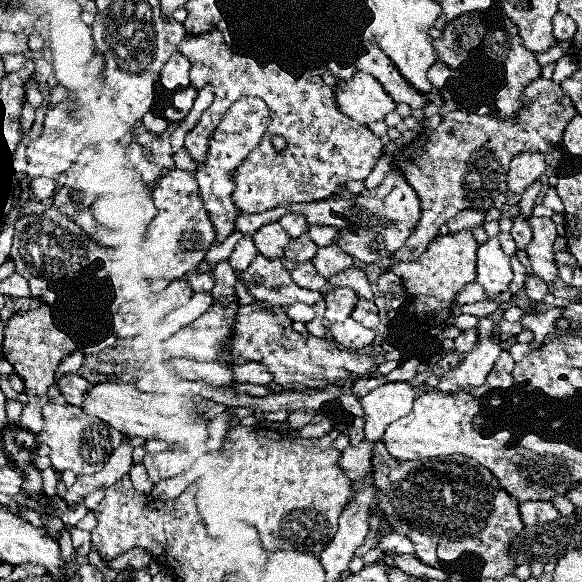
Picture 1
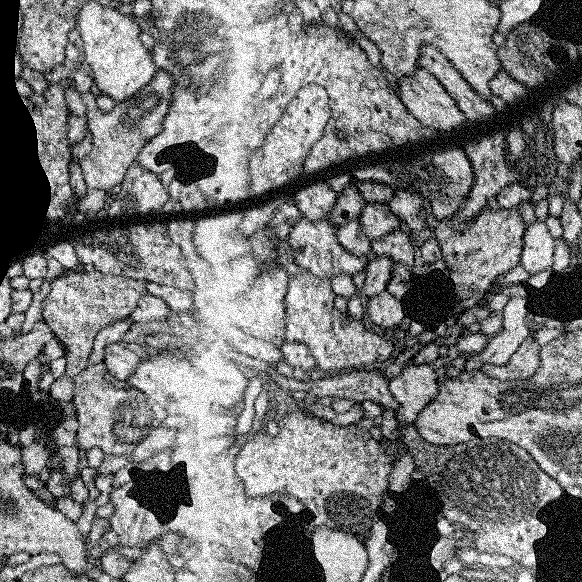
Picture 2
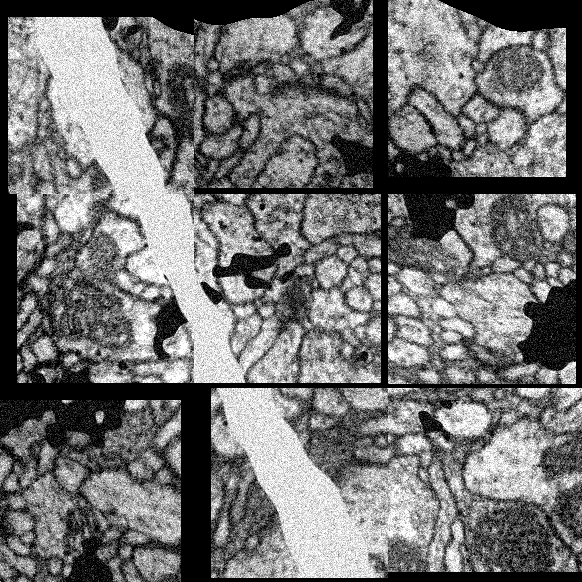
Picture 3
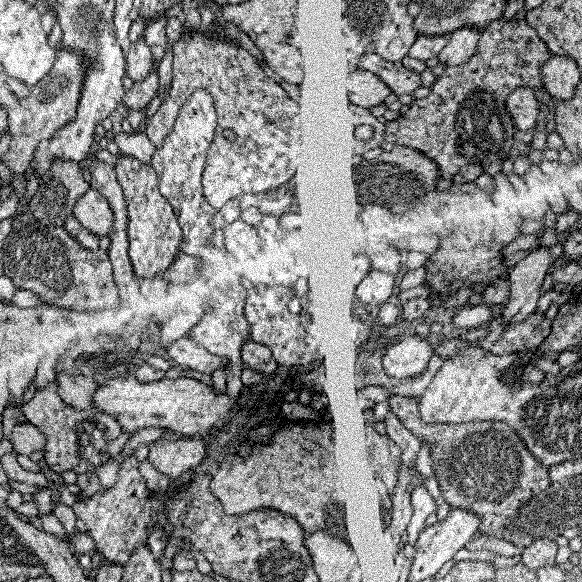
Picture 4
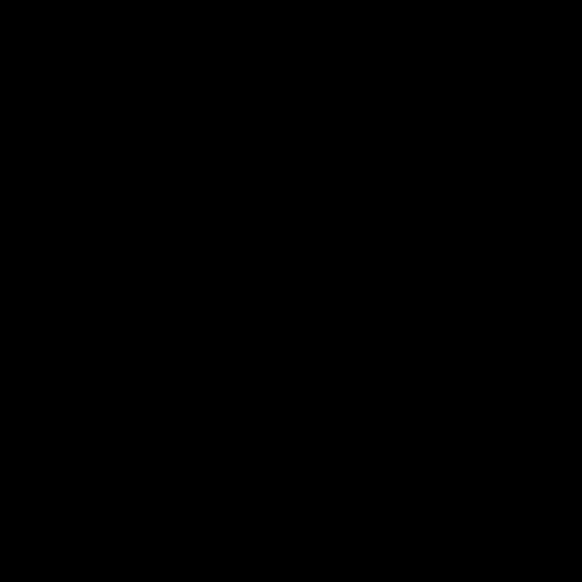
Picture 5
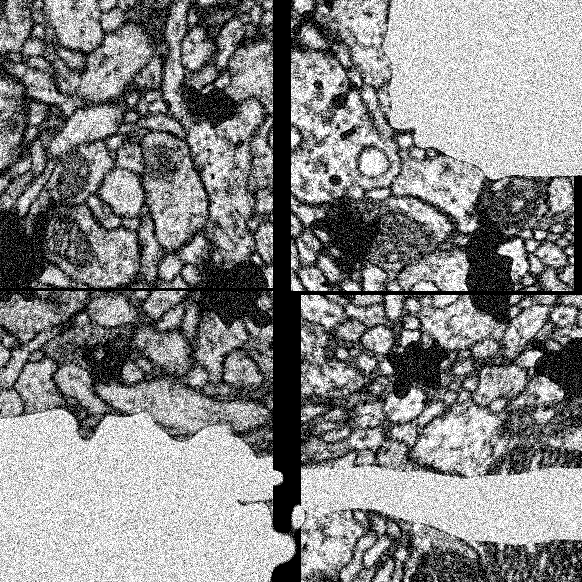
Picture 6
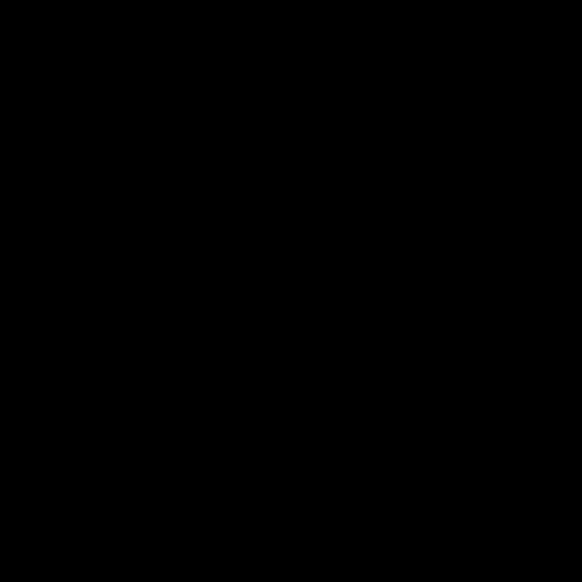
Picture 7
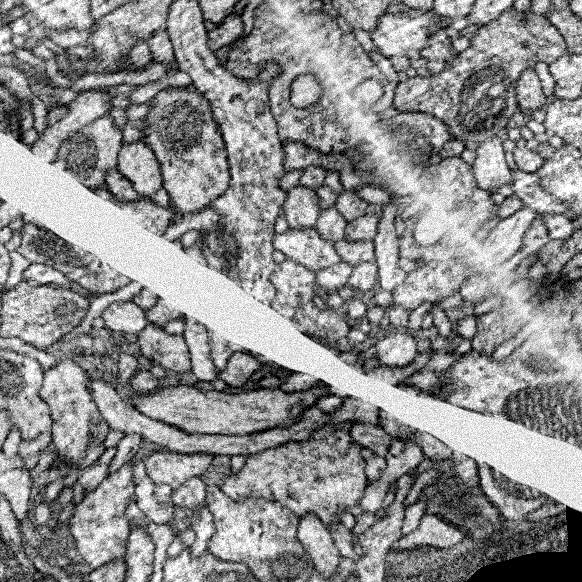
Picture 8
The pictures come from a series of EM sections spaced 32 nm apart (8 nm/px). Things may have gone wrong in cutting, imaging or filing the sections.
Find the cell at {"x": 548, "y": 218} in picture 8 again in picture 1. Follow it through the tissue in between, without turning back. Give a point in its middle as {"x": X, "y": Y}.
{"x": 578, "y": 315}

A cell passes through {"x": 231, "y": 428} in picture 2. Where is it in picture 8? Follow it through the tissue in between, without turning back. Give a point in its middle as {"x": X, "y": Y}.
{"x": 165, "y": 468}

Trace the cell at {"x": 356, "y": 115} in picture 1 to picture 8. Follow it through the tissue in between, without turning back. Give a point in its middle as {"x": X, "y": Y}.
{"x": 397, "y": 33}

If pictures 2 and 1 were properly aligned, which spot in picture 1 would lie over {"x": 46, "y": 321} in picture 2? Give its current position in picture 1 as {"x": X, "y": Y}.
{"x": 6, "y": 357}

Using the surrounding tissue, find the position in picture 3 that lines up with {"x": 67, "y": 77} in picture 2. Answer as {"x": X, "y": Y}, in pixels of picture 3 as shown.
{"x": 39, "y": 146}

